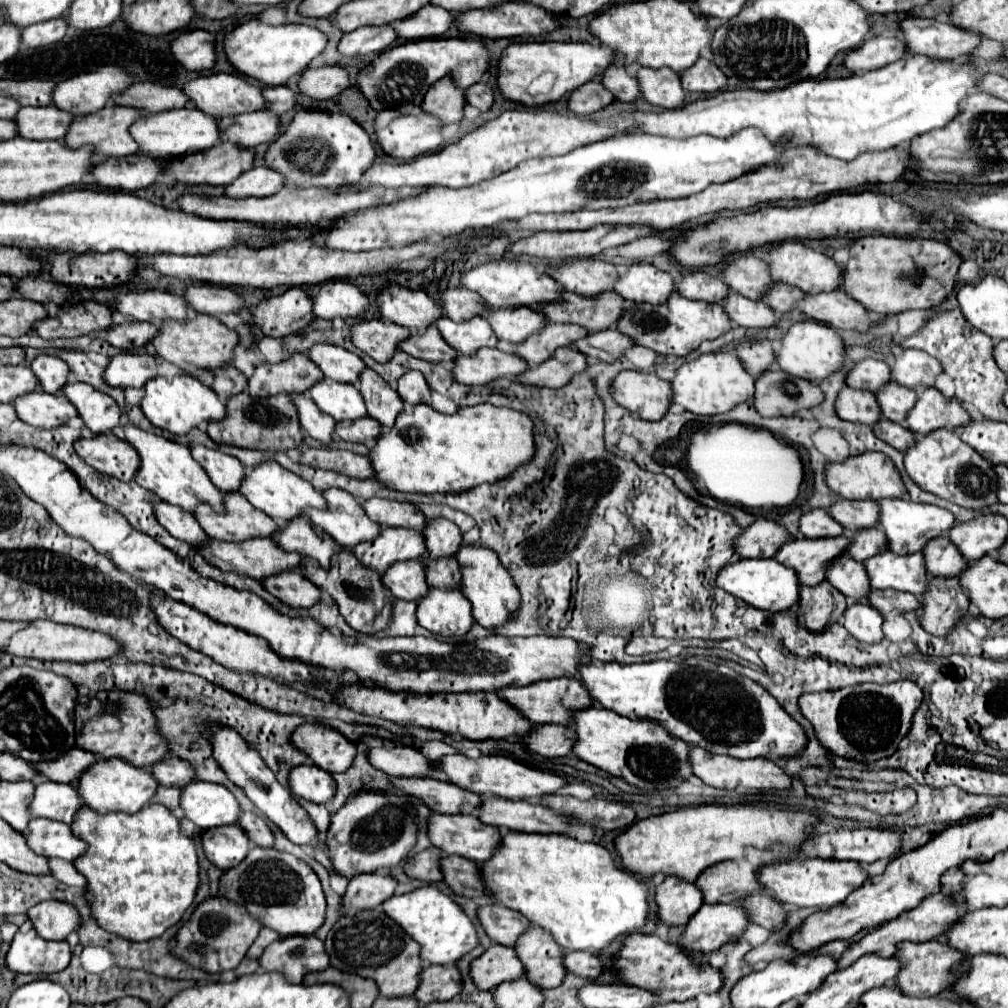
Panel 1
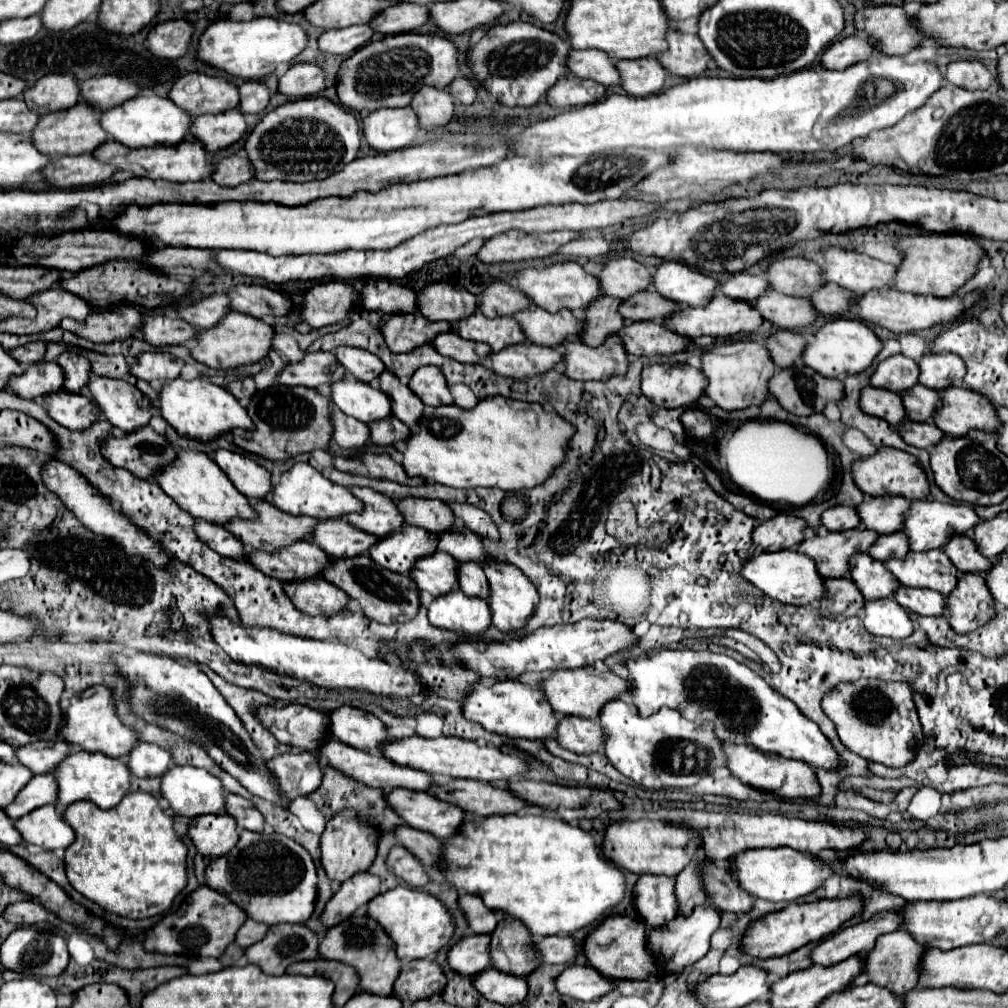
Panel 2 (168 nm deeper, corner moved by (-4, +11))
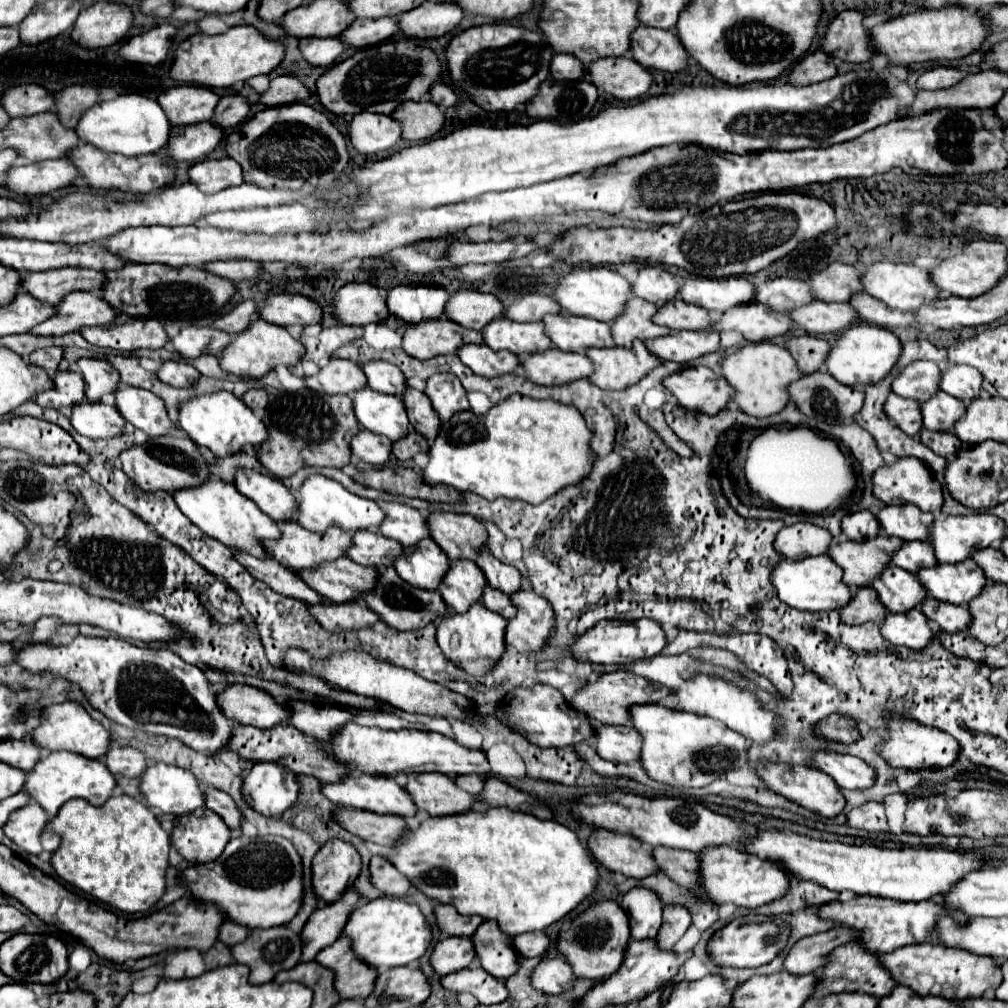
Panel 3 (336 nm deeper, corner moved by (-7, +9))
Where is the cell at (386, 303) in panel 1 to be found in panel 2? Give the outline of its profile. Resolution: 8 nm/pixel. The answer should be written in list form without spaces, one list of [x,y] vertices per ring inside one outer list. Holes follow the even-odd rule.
[[[431,284],[419,292],[417,308],[431,322],[457,322],[477,312],[477,296],[463,286]]]

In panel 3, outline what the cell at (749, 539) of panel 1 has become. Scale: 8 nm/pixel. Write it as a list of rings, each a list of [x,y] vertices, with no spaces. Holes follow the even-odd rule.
[[[798,522],[792,526],[784,526],[774,540],[774,548],[784,558],[806,558],[826,554],[832,534],[820,526],[810,522]]]

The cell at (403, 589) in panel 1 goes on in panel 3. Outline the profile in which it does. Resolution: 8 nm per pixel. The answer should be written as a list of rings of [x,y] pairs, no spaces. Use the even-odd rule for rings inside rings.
[[[452,560],[446,570],[438,592],[446,606],[454,612],[464,612],[472,602],[480,600],[480,590],[486,586],[484,572],[472,560]]]

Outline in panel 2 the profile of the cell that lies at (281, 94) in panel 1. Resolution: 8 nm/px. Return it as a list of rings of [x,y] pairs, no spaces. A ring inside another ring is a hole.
[[[247,80],[247,82],[239,84],[239,92],[241,92],[239,108],[241,108],[241,112],[245,112],[245,116],[255,116],[265,110],[265,106],[269,102],[269,90],[263,82]]]

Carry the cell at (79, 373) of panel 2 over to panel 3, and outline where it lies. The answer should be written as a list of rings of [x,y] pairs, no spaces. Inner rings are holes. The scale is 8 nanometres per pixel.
[[[80,358],[76,364],[86,382],[84,392],[86,392],[88,400],[98,402],[98,400],[102,400],[102,396],[112,394],[112,390],[116,390],[116,384],[120,382],[120,378],[108,360]]]

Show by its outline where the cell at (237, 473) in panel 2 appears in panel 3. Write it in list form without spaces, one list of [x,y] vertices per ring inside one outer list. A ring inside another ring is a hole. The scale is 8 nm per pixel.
[[[238,468],[234,484],[240,494],[248,496],[272,520],[284,522],[292,518],[296,500],[278,478],[254,472],[250,468]]]

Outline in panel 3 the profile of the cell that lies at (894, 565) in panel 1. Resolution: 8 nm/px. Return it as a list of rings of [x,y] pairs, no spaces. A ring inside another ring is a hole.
[[[972,558],[956,564],[922,568],[916,572],[916,578],[932,598],[950,604],[968,604],[986,582],[984,572],[972,562]]]

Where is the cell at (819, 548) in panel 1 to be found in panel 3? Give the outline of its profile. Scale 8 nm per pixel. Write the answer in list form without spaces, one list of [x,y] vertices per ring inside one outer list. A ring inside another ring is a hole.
[[[876,536],[862,542],[844,540],[834,542],[828,548],[828,556],[844,570],[844,584],[848,586],[868,586],[886,564],[890,564],[892,550],[902,546],[900,538]]]

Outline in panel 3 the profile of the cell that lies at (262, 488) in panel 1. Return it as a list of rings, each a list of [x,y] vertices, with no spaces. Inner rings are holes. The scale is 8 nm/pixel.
[[[312,474],[302,482],[296,502],[298,502],[298,510],[296,510],[298,524],[302,528],[314,530],[314,532],[326,530],[328,526],[336,526],[336,528],[350,530],[350,532],[366,530],[366,528],[378,528],[380,522],[384,520],[384,512],[376,506],[376,502],[354,496],[344,486],[340,486],[336,480],[320,476],[320,474]]]

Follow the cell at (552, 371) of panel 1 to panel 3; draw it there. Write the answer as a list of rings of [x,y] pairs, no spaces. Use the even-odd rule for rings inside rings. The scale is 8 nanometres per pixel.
[[[634,340],[632,348],[588,348],[586,356],[594,362],[594,372],[588,380],[608,390],[632,386],[660,364],[660,360],[646,350],[642,340]]]

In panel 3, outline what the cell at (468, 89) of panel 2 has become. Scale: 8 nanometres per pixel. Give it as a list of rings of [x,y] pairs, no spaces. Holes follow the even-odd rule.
[[[436,82],[436,86],[432,86],[432,102],[436,102],[440,108],[452,108],[458,104],[458,94],[454,92],[452,86],[444,84],[444,82]]]

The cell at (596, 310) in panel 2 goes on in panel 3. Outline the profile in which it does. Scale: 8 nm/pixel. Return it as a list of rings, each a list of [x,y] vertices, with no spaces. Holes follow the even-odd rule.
[[[630,298],[618,318],[610,322],[612,340],[616,346],[630,346],[634,338],[654,338],[664,336],[670,328],[656,326],[650,318],[656,312],[656,304],[650,304],[642,298]]]

